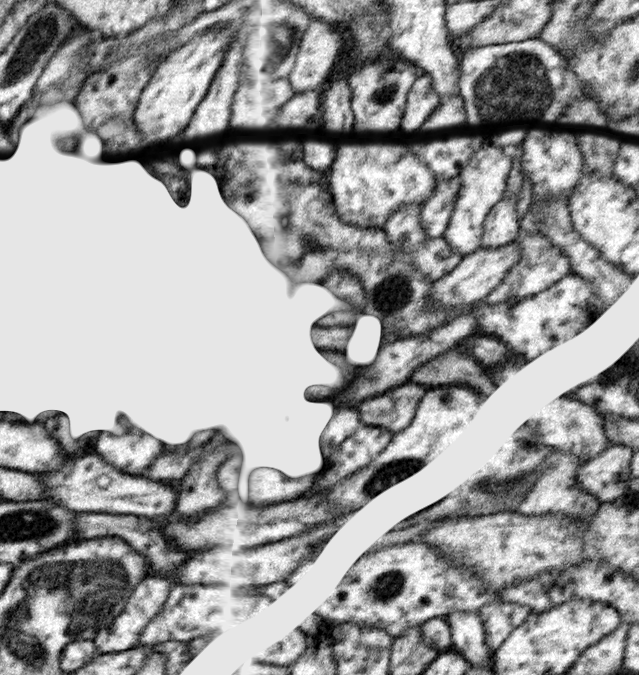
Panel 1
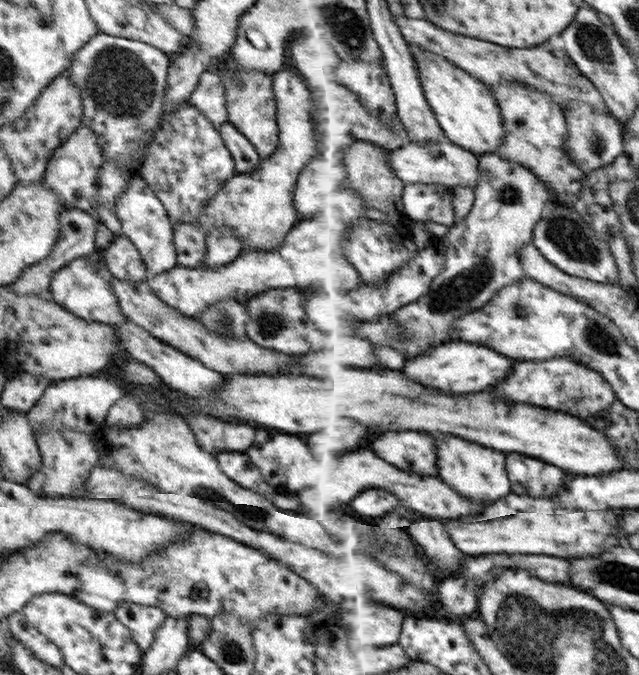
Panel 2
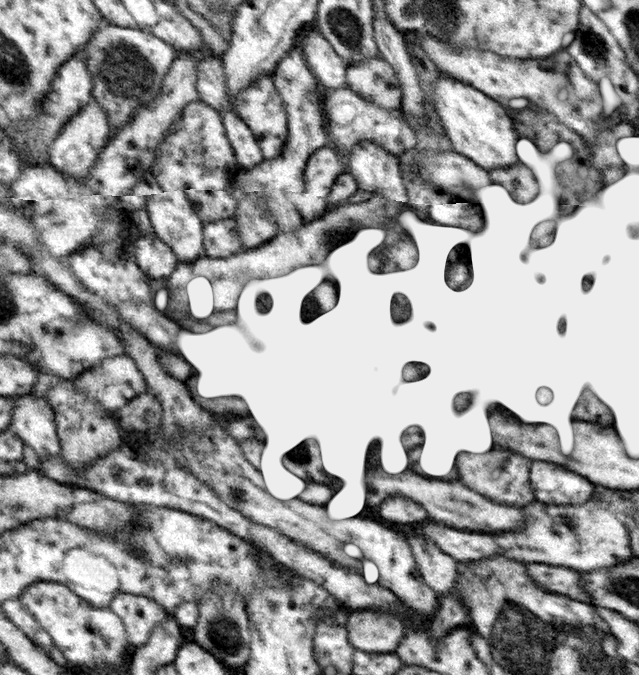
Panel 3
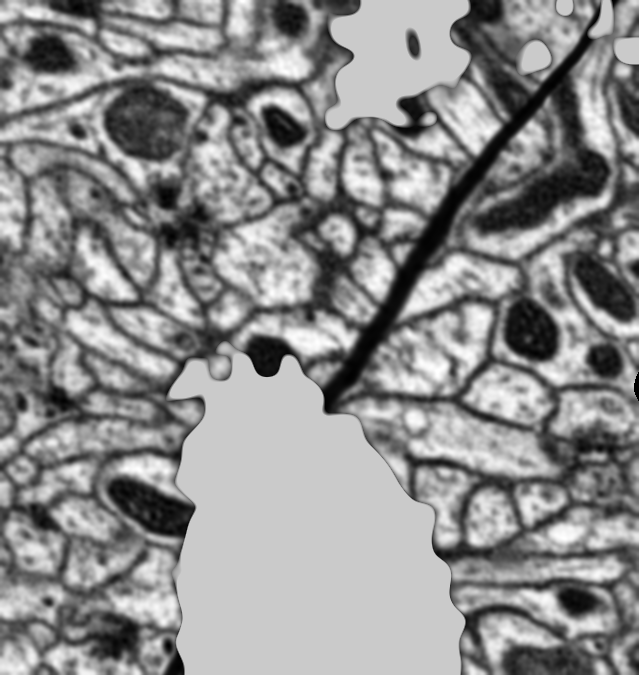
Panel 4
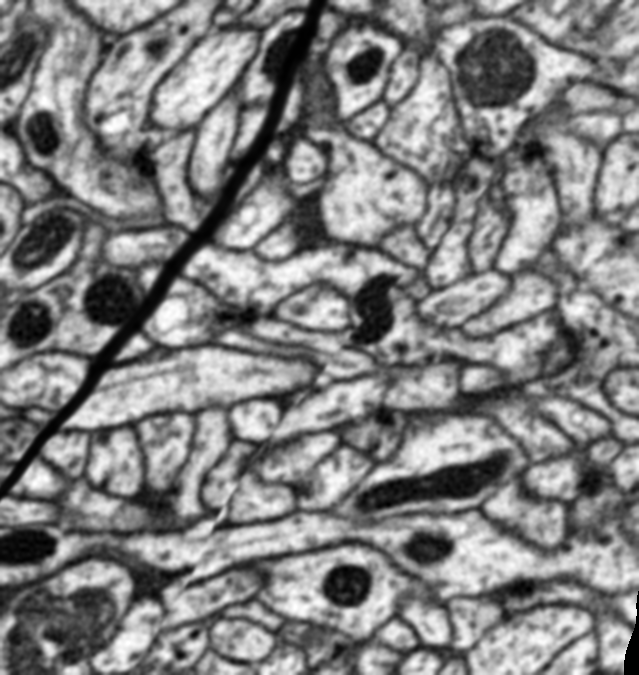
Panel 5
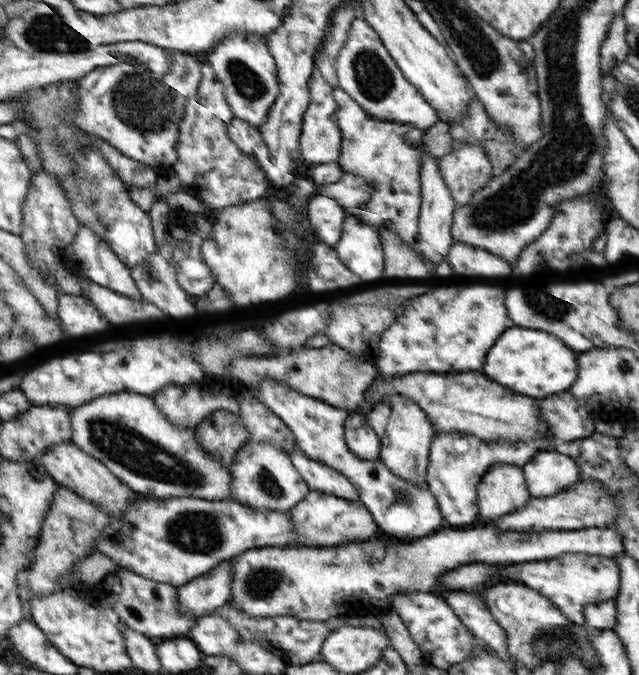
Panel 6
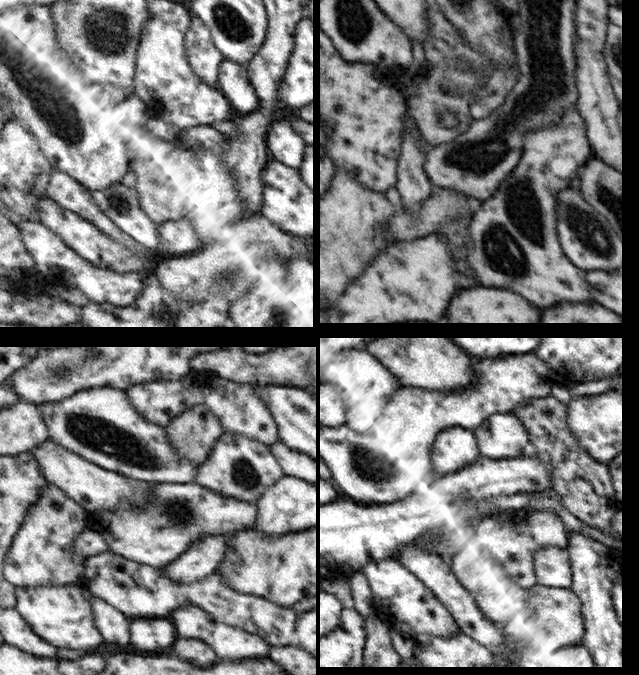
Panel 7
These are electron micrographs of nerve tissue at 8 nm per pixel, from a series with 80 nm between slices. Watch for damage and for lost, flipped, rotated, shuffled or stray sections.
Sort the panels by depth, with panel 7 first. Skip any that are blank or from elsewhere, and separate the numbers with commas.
7, 6, 4, 5, 1, 2, 3

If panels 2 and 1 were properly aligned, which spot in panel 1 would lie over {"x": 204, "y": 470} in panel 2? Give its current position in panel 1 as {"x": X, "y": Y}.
{"x": 401, "y": 445}

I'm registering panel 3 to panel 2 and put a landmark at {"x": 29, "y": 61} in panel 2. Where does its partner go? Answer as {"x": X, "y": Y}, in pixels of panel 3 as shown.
{"x": 34, "y": 52}

